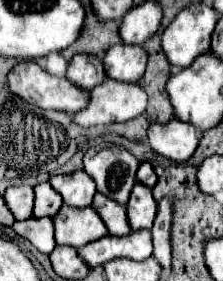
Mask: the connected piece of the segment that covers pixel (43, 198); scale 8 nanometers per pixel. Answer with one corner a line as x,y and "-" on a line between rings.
39,183
33,187
33,193
35,193
35,207
33,207
33,217
53,217
63,201
61,197
53,191
53,187
49,183

